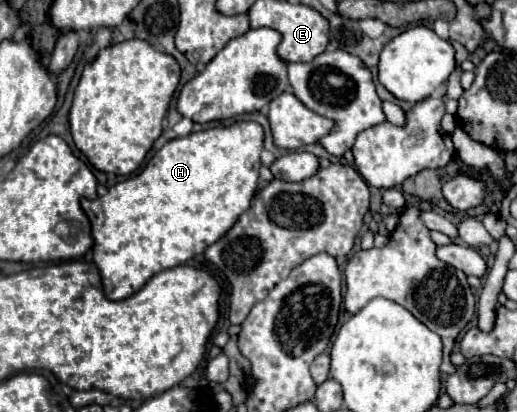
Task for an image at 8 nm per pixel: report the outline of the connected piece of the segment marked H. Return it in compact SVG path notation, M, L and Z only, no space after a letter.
M250 120L234 122L234 124L230 124L230 126L216 126L216 128L208 128L208 130L200 130L200 132L190 132L188 136L180 136L180 138L174 138L174 140L166 142L166 144L154 154L154 158L146 164L146 168L144 168L138 176L132 176L132 178L128 178L128 180L124 180L124 182L118 182L118 184L112 186L104 196L98 196L96 200L86 200L86 198L84 198L84 200L82 200L82 208L84 208L86 216L88 216L90 222L92 222L94 264L96 264L98 270L100 270L102 286L104 286L106 298L110 298L110 300L124 300L124 298L136 294L154 274L192 260L194 256L202 254L210 244L214 244L216 240L220 240L220 238L234 226L234 222L240 218L240 214L242 214L244 210L248 210L248 206L250 206L250 202L252 202L252 196L256 194L258 170L260 170L260 166L262 166L262 160L260 160L262 148L264 148L264 128L262 128L258 122L250 122Z

